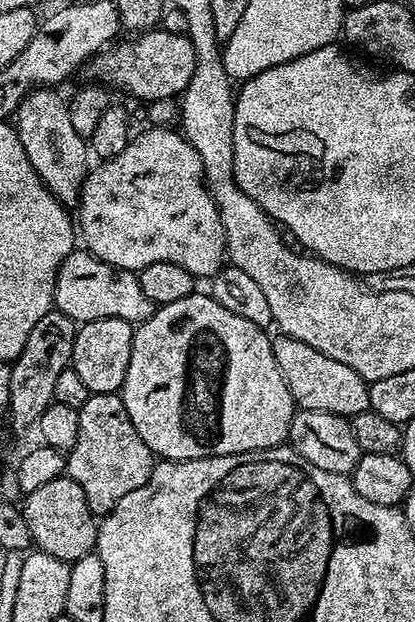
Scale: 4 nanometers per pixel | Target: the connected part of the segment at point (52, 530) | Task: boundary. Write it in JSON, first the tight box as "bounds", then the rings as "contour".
{"bounds":[23,474,98,562],"contour":[[[65,474],[54,478],[54,482],[46,482],[46,486],[38,486],[38,490],[27,493],[23,499],[24,518],[32,535],[32,544],[39,551],[50,554],[50,558],[69,562],[93,555],[98,520],[90,510],[86,494],[82,486],[78,486],[78,482]]]}

